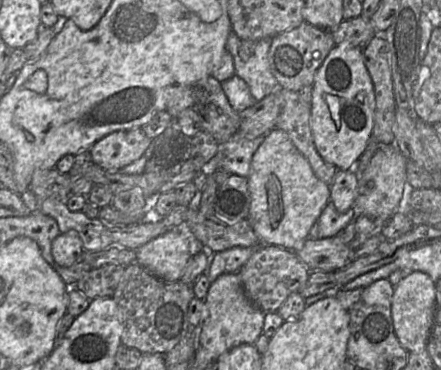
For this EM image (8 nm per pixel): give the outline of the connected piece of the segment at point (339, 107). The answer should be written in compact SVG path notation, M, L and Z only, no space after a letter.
M334 45L312 84L310 127L314 145L329 165L351 170L372 138L375 96L361 48Z

